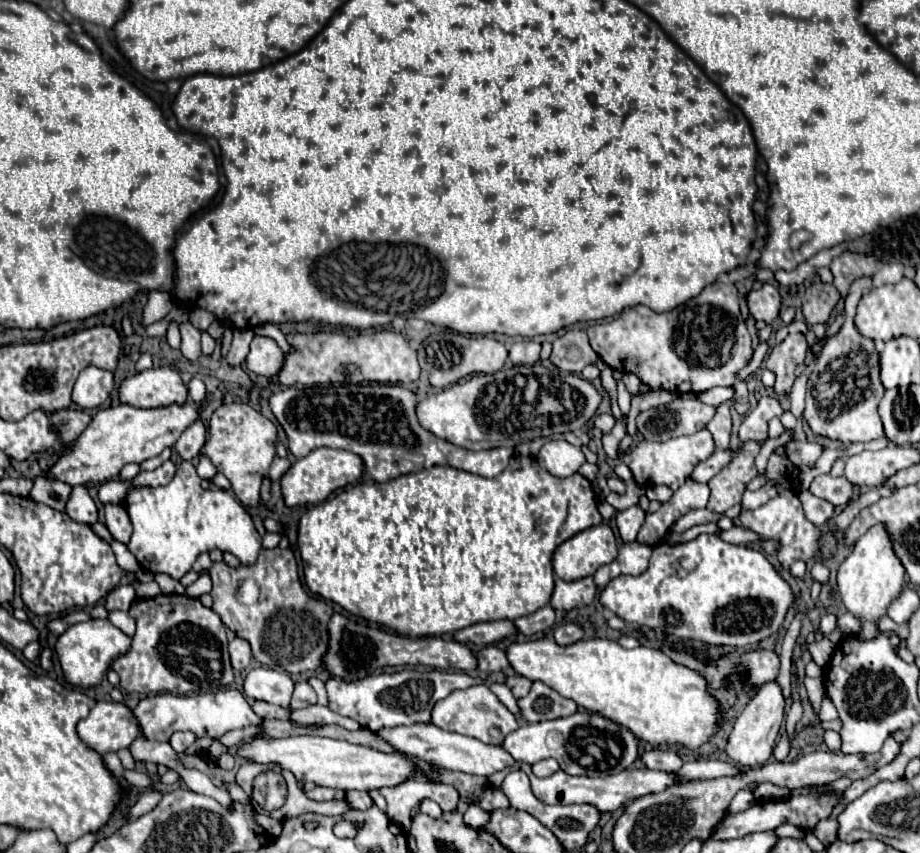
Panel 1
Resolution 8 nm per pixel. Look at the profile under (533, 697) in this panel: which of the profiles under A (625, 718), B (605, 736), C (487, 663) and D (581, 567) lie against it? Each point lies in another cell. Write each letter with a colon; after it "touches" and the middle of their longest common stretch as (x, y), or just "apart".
A: touches (557, 691)
B: touches (554, 719)
C: apart
D: apart

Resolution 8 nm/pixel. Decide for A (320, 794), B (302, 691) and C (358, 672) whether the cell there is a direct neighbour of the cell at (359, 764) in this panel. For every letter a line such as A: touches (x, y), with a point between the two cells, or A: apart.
A: touches (331, 787)
B: apart
C: apart

